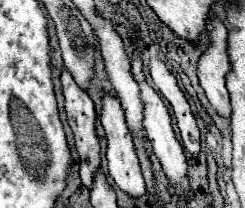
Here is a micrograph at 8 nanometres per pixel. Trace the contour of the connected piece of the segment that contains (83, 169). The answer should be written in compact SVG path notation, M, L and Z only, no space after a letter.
M64 69L60 75L62 93L66 99L68 125L72 127L76 149L80 155L80 179L90 189L96 171L100 169L100 143L96 137L96 113L94 103L86 91L82 91L72 75Z

